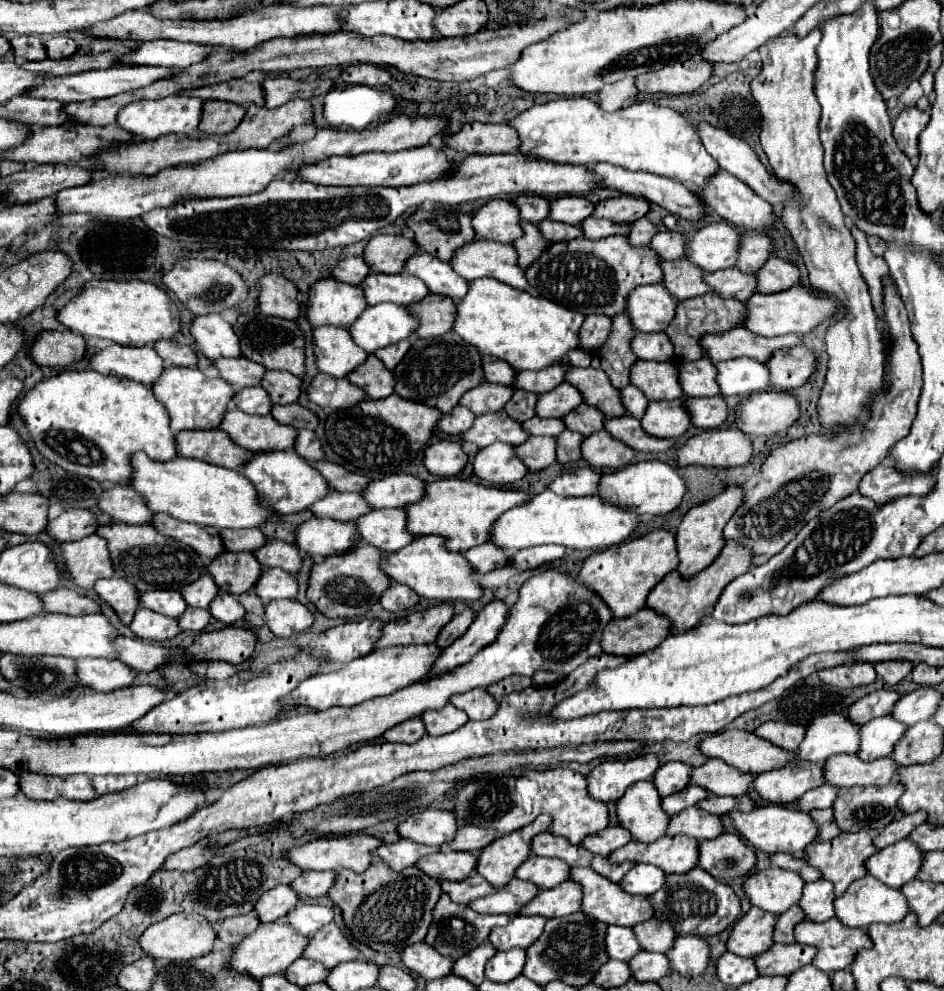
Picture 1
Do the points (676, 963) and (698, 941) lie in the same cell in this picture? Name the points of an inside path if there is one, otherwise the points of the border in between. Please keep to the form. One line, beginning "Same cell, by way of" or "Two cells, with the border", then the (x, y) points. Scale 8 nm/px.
Same cell, by way of (683, 948)

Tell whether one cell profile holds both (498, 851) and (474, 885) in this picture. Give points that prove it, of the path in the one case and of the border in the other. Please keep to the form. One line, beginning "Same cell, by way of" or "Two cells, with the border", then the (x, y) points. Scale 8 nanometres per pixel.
Two cells, with the border (476, 871), (477, 874), (484, 876), (485, 880), (488, 880), (493, 886), (495, 886), (495, 888), (498, 889)

